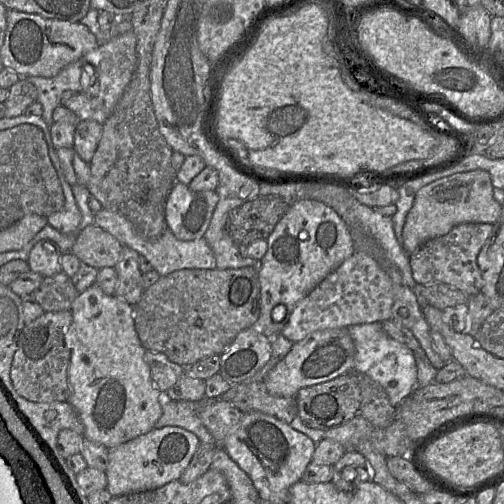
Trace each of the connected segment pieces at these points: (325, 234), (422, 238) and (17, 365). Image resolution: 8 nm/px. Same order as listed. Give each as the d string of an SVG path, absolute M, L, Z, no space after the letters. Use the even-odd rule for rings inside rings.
M316 200L293 202L266 240L267 251L258 262L260 315L253 327L271 339L280 334L296 304L349 258L355 252L355 246L345 221L332 208Z
M482 169L456 173L420 188L404 223L402 231L404 251L412 254L428 240L447 234L459 224L497 225L502 220L502 205L494 199L493 189L490 174Z
M70 310L44 312L22 329L11 365L10 377L19 395L32 402L65 402L69 398L70 349L65 335L72 322Z

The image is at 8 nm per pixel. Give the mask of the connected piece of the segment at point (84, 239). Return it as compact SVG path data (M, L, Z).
M91 224L78 232L71 253L81 262L96 269L115 268L122 256L123 247L108 231Z

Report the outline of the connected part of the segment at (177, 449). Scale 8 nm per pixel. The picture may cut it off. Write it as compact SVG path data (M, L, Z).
M176 426L153 428L114 448L108 449L106 490L113 496L154 490L178 480L188 466L200 441L192 432Z

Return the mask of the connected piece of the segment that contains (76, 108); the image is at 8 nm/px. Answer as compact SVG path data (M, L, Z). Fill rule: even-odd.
M91 7L86 16L80 20L95 35L97 48L68 64L54 77L21 77L29 80L37 88L37 101L43 107L41 117L49 126L54 123L53 111L59 105L71 110L79 120L93 119L103 125L121 98L124 86L132 78L137 63L137 41L132 31L131 15L117 15L110 32L103 33L98 25L99 12ZM65 90L72 90L76 94L66 101L61 101L61 94Z

